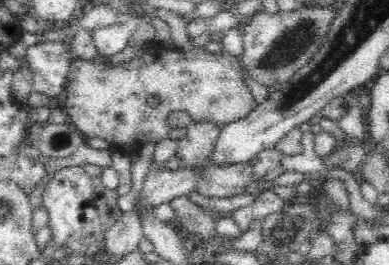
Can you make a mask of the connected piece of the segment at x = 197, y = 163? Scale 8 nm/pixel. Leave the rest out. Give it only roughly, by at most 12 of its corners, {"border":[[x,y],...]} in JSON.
{"border":[[188,124],[176,142],[180,167],[201,167],[222,126]]}

